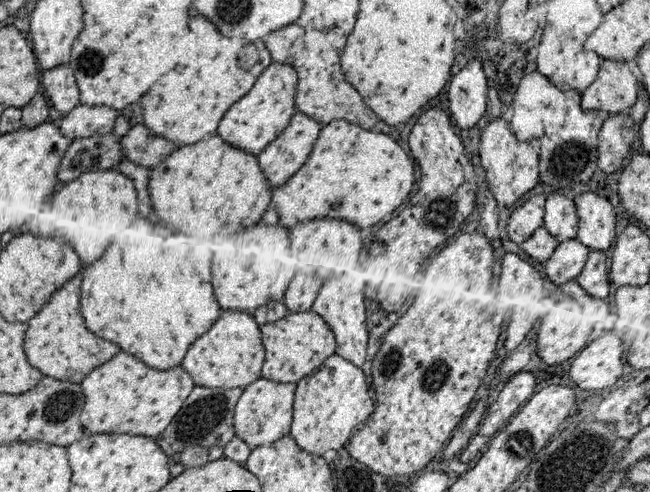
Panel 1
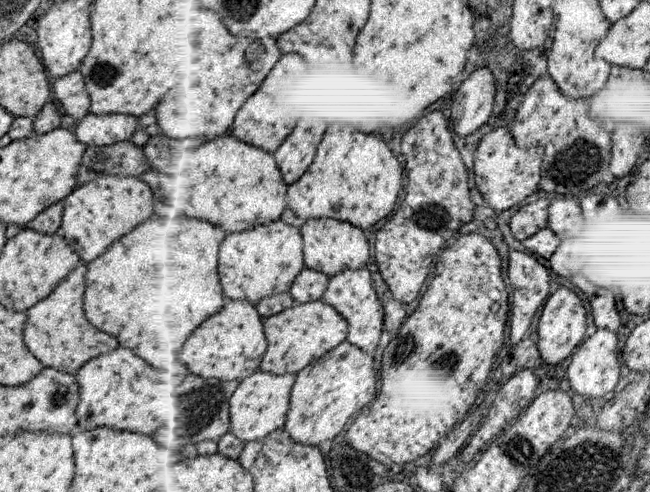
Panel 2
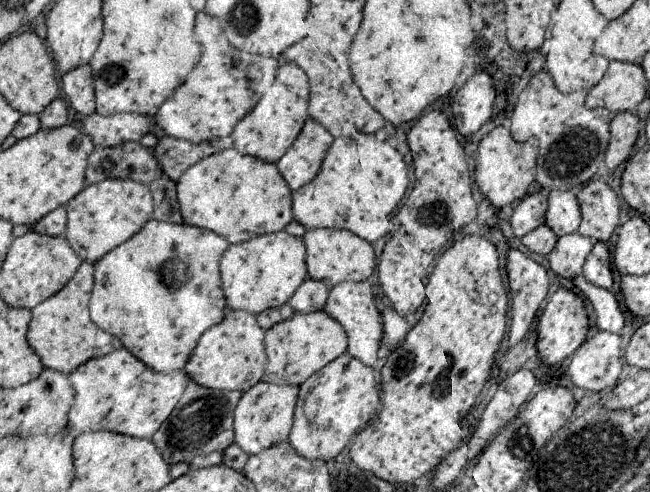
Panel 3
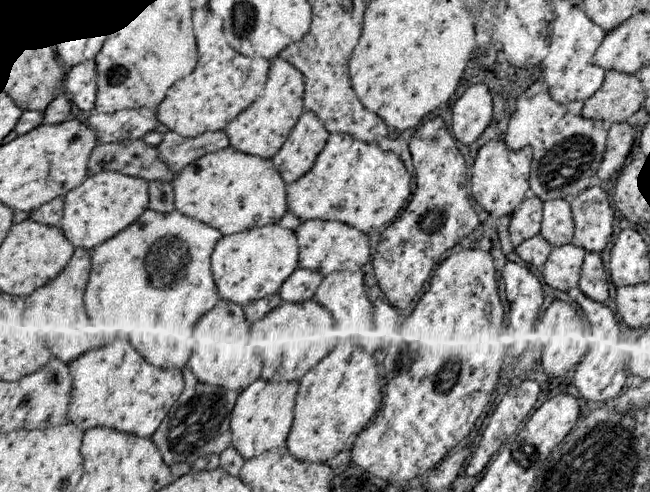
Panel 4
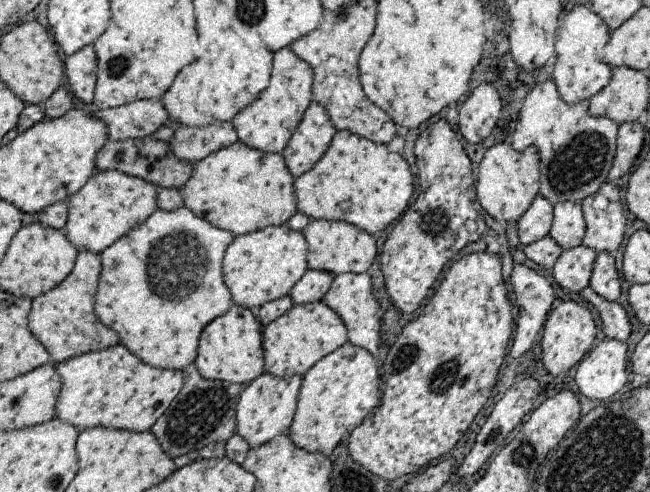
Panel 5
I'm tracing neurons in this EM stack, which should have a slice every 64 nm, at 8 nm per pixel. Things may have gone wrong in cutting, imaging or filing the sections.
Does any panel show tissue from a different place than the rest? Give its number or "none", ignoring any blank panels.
none

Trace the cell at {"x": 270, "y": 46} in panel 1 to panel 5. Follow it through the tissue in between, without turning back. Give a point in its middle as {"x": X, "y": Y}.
{"x": 350, "y": 11}

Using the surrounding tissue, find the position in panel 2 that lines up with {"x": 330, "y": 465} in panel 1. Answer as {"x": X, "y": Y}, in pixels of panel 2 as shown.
{"x": 324, "y": 454}

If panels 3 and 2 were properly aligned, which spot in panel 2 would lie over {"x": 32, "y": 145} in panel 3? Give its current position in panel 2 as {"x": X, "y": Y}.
{"x": 30, "y": 144}

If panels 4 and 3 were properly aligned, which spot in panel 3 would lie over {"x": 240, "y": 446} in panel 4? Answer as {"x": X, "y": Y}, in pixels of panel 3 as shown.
{"x": 245, "y": 442}

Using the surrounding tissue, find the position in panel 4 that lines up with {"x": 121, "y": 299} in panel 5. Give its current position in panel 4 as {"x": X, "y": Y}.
{"x": 115, "y": 295}

